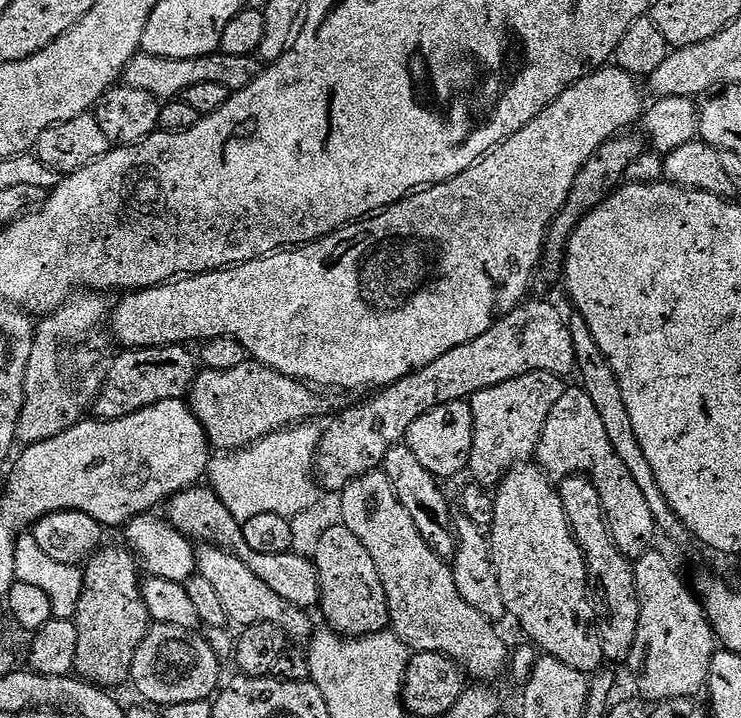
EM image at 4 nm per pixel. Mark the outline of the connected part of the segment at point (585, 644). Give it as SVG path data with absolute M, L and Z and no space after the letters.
M517 466L500 481L492 505L494 522L490 533L492 561L502 586L502 598L509 617L520 623L527 639L543 655L558 658L574 670L595 674L605 667L604 642L594 630L594 600L590 595L588 567L572 533L557 485L539 467Z

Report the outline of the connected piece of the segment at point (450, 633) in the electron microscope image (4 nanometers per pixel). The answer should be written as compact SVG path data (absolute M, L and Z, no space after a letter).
M377 470L350 482L344 491L339 493L339 519L366 546L370 558L374 558L374 566L378 566L378 578L382 578L382 586L388 599L388 619L391 631L413 653L437 652L449 656L454 663L459 664L469 677L476 682L496 682L500 675L510 668L510 648L504 645L502 637L496 633L497 625L488 620L462 594L458 594L458 586L454 586L454 574L449 561L442 559L430 546L426 546L426 538L418 534L418 526L414 526L414 518L406 511L406 506L398 502L398 494L394 494L394 486L390 478L382 470Z

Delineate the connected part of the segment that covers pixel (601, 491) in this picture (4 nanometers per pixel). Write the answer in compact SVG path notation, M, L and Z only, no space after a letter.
M565 387L562 398L554 402L554 410L550 410L546 418L540 445L536 447L535 459L549 477L583 474L594 482L618 550L622 550L624 556L635 562L653 547L652 539L658 536L656 523L650 514L650 506L646 506L642 490L638 490L634 478L630 478L626 466L622 466L622 458L614 454L610 438L606 438L606 426L602 426L598 409L594 402L590 402L590 394L586 394L583 387L575 387Z

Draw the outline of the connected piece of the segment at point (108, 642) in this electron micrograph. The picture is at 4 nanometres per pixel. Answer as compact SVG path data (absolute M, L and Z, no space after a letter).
M104 546L87 561L83 574L84 589L74 617L78 630L74 672L79 679L97 688L116 690L119 684L127 685L131 681L134 654L138 654L138 646L142 646L150 627L138 561L127 547Z

